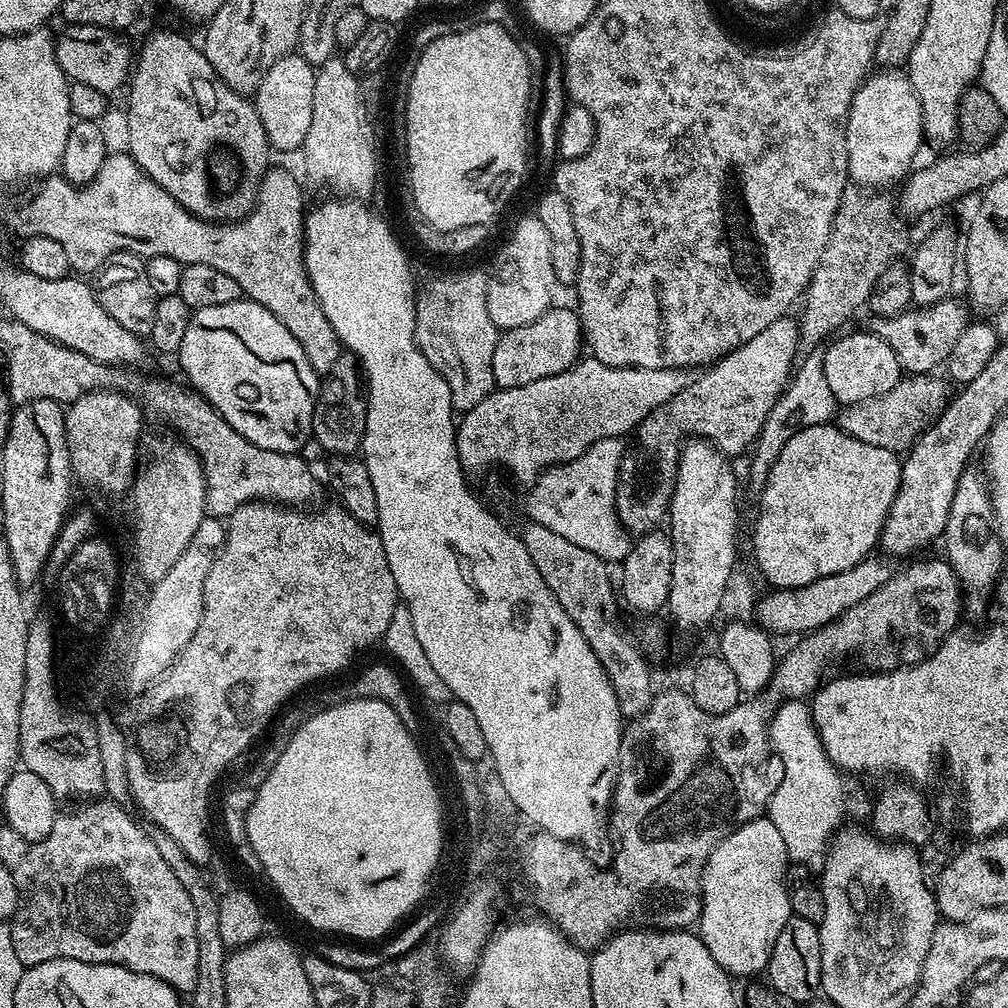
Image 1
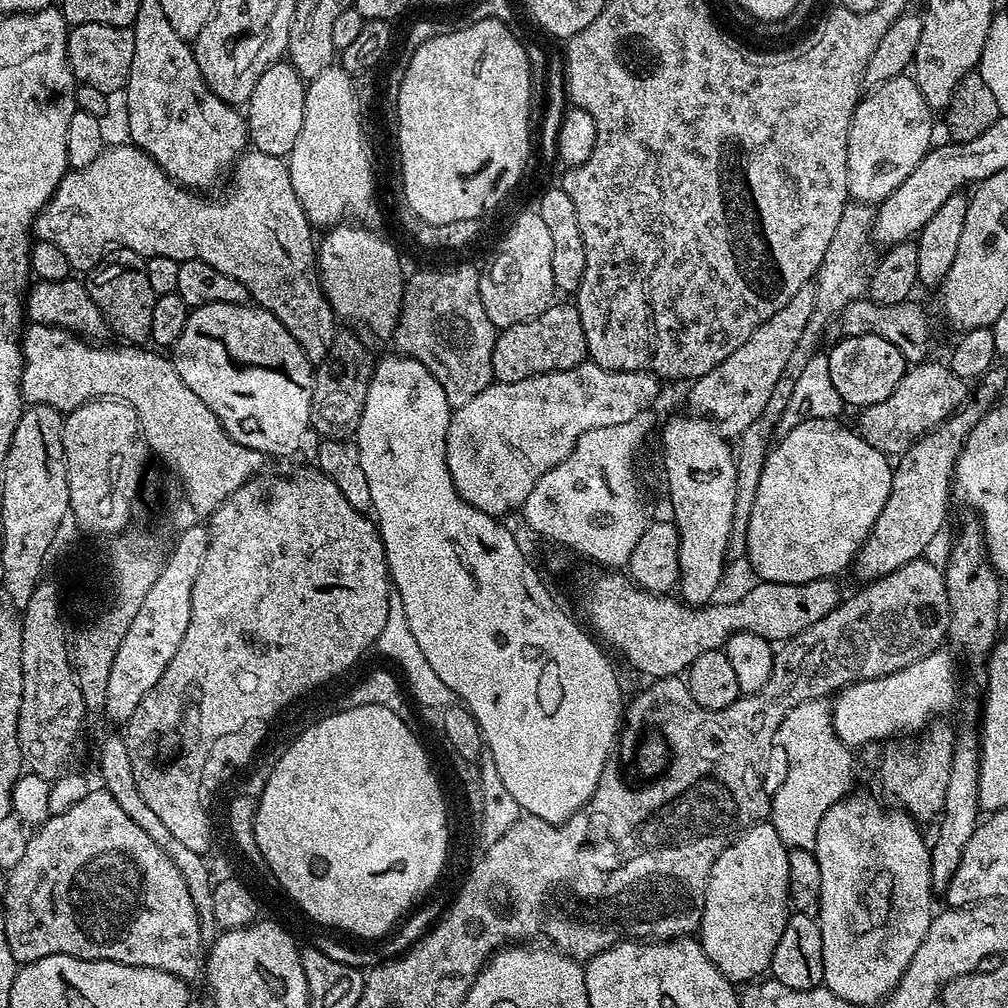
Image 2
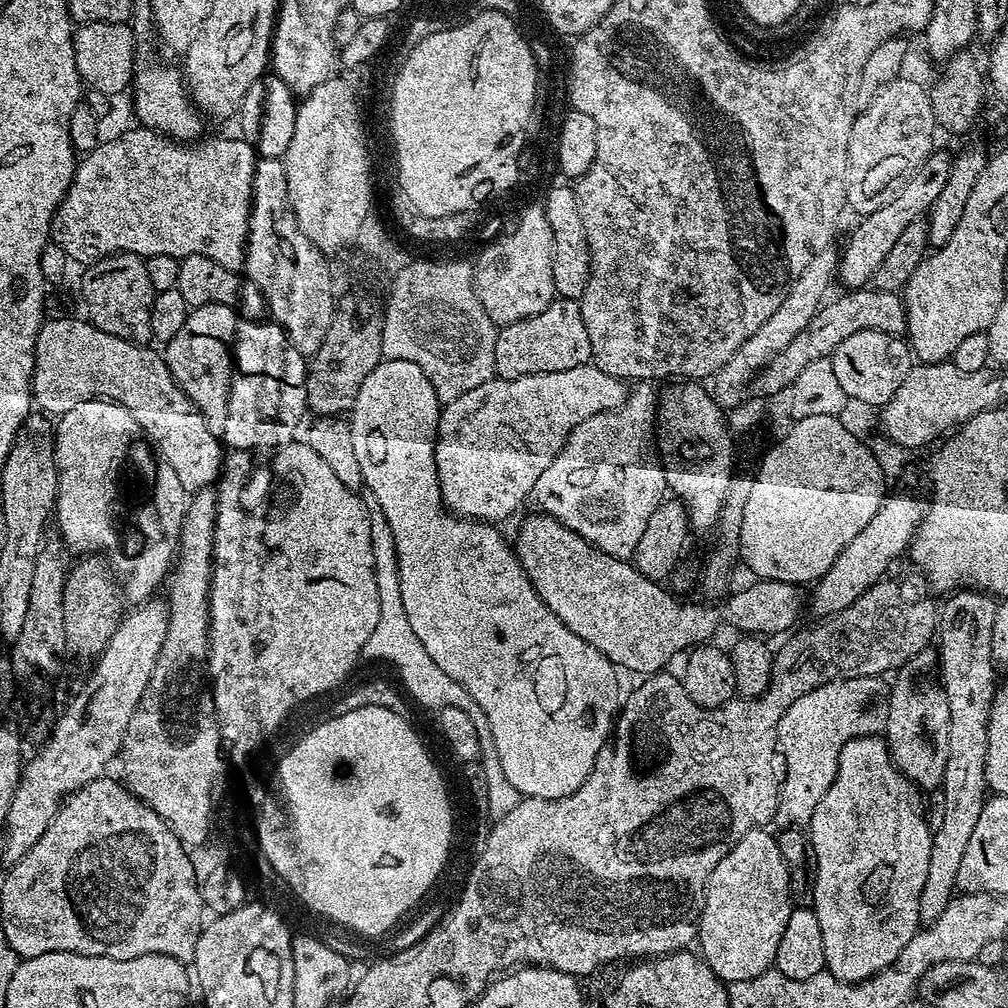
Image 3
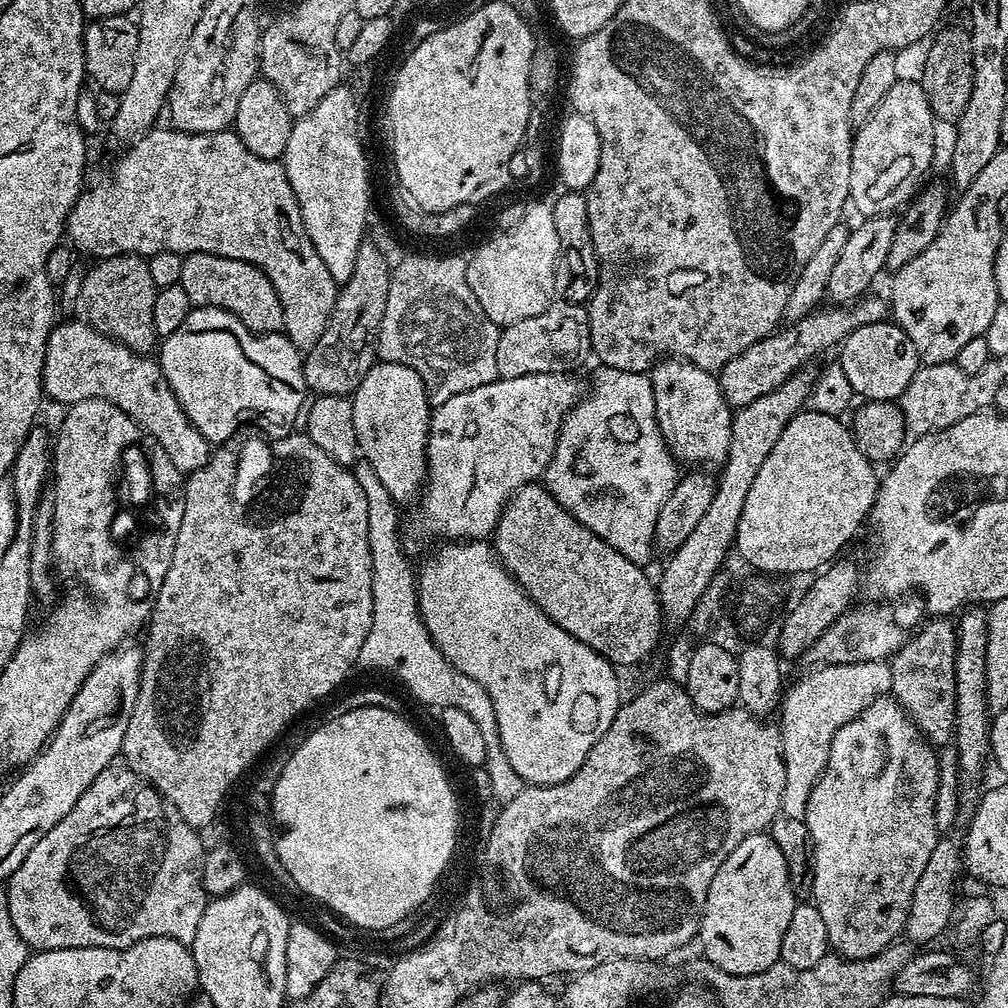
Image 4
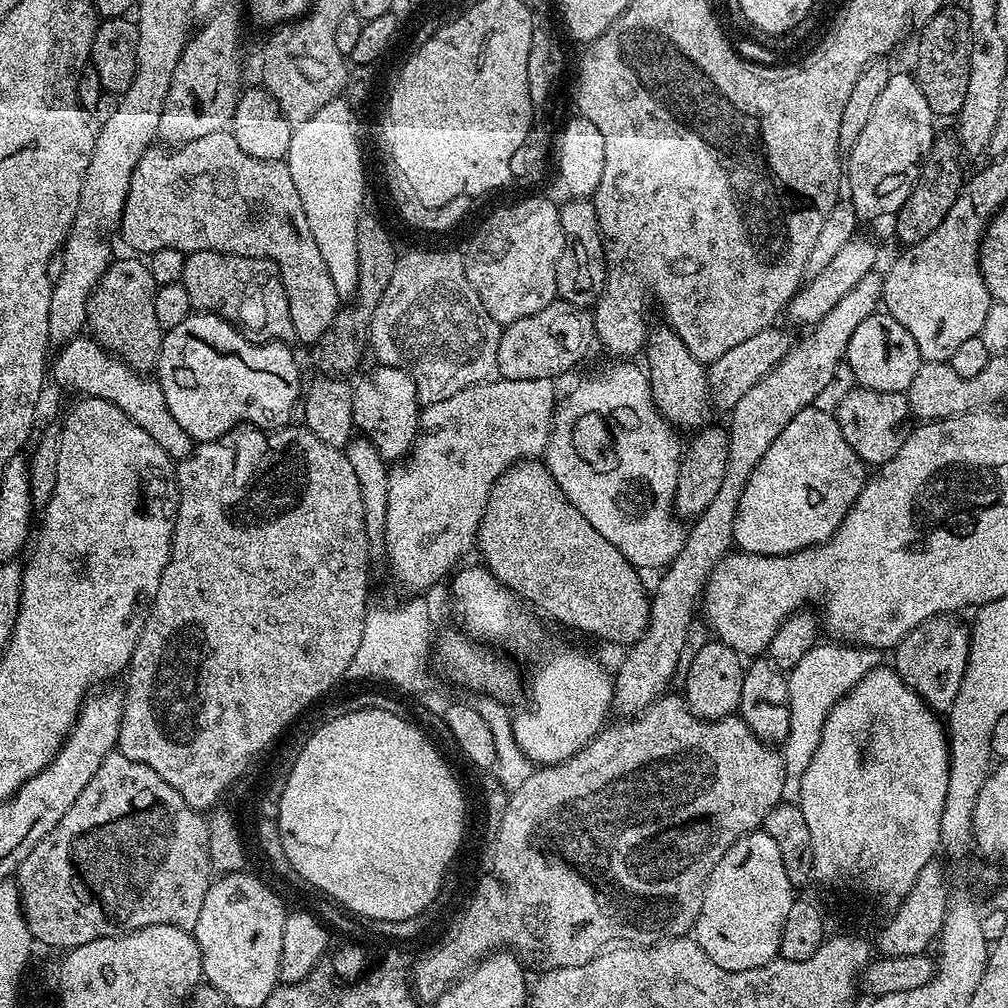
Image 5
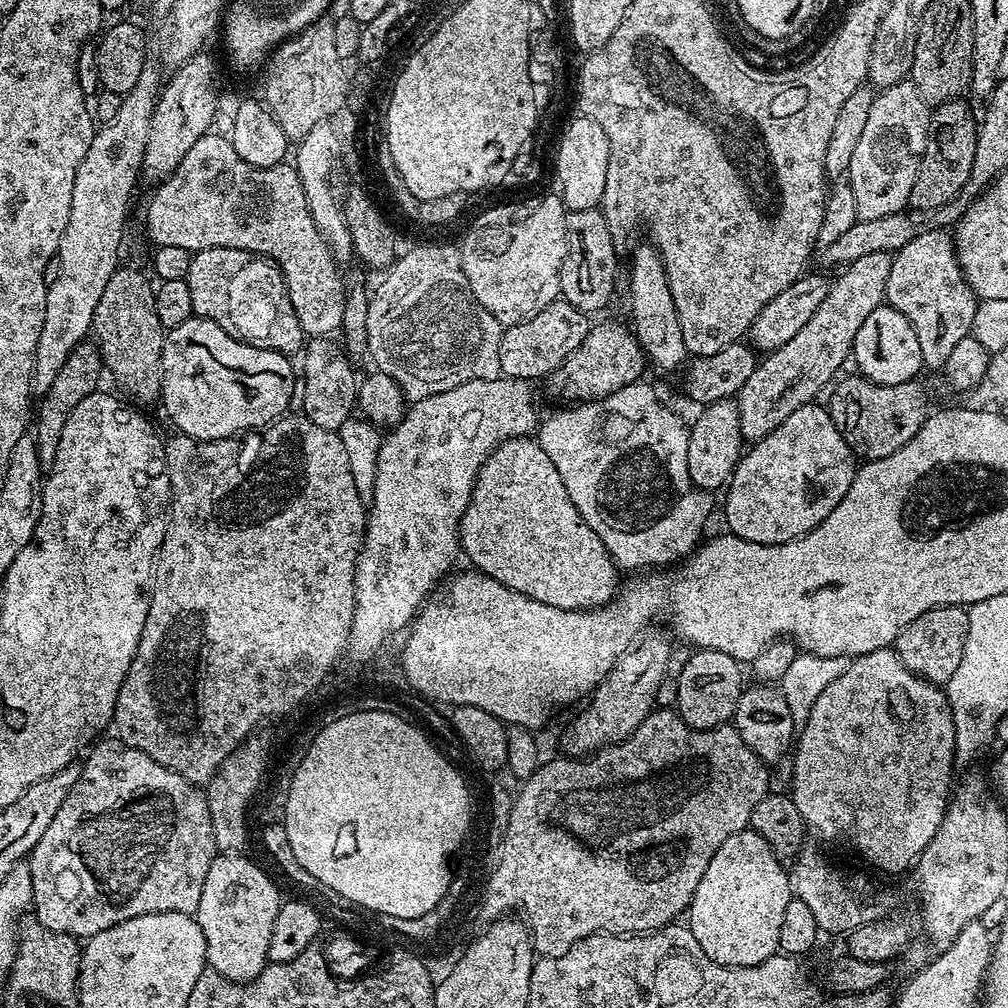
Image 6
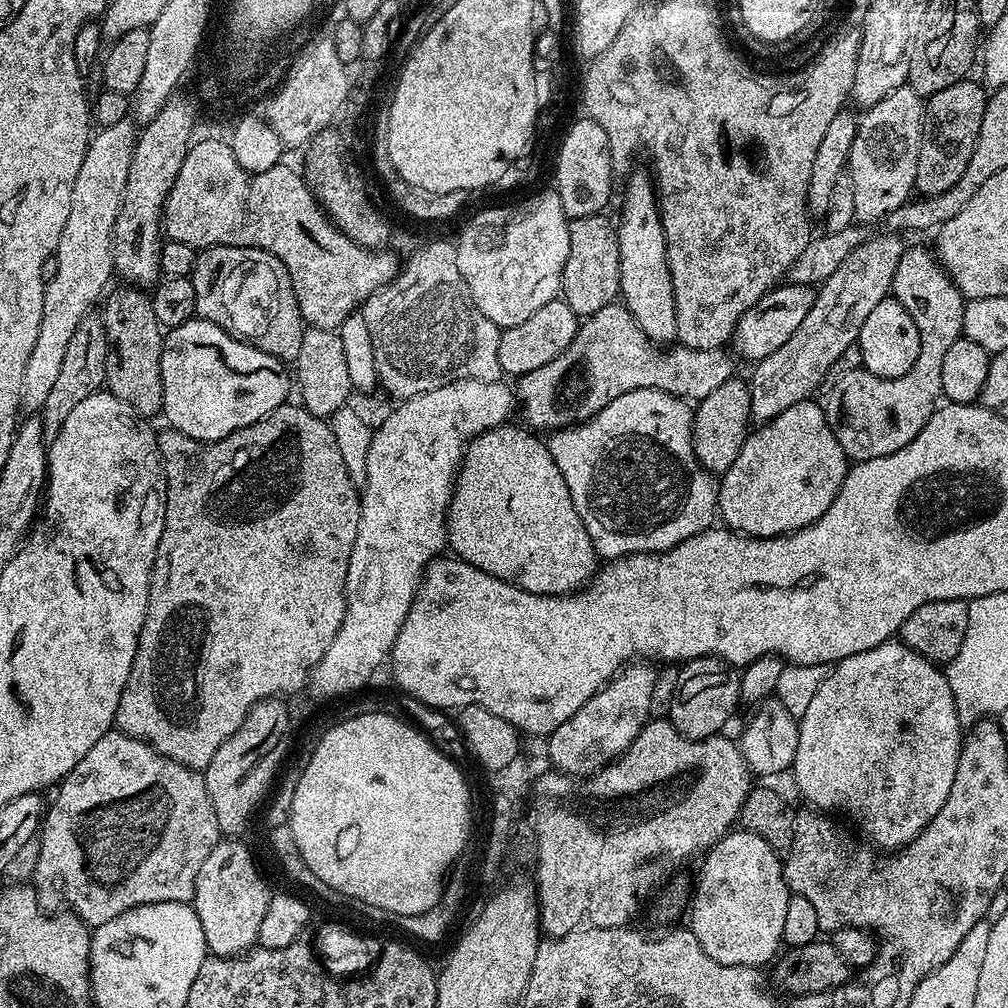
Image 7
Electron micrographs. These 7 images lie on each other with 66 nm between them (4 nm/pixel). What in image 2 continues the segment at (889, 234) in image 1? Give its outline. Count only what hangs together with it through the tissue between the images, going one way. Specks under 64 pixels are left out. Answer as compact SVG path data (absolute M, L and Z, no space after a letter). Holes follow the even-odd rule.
M849 203L844 208L843 214L834 230L830 244L826 248L826 256L820 264L816 275L815 308L812 316L806 324L804 334L799 339L789 361L786 362L782 390L770 394L762 413L746 428L740 432L733 445L732 456L735 458L735 496L734 512L731 515L730 540L727 542L728 560L742 560L747 555L746 532L749 529L750 513L753 509L754 497L757 493L758 482L761 481L761 472L765 466L765 458L775 437L774 430L780 425L782 414L786 412L787 403L808 361L819 353L820 338L828 327L835 321L846 306L854 300L861 299L868 288L870 280L870 260L868 264L868 244L870 245L873 209L869 205ZM818 282L818 284L817 284ZM774 434L774 435L773 435Z

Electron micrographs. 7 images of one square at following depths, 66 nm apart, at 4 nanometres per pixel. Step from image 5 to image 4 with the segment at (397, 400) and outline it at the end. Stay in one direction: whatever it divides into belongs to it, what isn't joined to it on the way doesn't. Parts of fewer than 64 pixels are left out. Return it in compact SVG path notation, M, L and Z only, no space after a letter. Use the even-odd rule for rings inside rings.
M377 362L362 378L351 397L354 410L354 434L356 446L362 460L369 464L378 474L379 481L397 502L417 499L423 489L428 474L428 417L430 405L428 391L424 389L422 378L410 366Z

